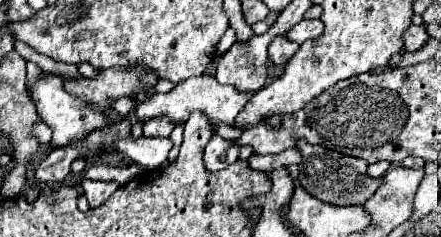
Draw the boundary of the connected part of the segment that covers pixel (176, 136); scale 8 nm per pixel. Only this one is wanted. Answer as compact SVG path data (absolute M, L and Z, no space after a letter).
M184 124L177 125L170 134L170 140L173 143L173 147L168 155L170 162L174 162L178 156L182 141L183 141Z

